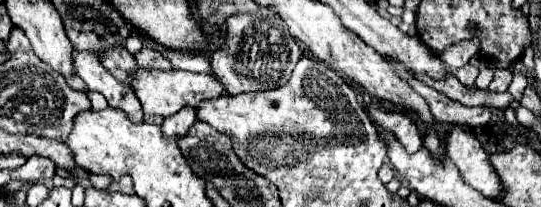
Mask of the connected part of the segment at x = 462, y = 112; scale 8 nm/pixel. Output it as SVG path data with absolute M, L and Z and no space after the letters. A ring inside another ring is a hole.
M387 58L387 62L395 68L395 72L405 78L409 82L409 86L413 90L417 90L429 104L429 110L433 114L433 118L437 122L443 122L443 124L461 124L461 126L483 126L489 122L491 118L491 110L487 106L463 106L455 100L449 100L447 96L439 94L437 90L431 90L427 88L423 82L415 80L409 72L403 70L401 62L395 60L395 58Z

